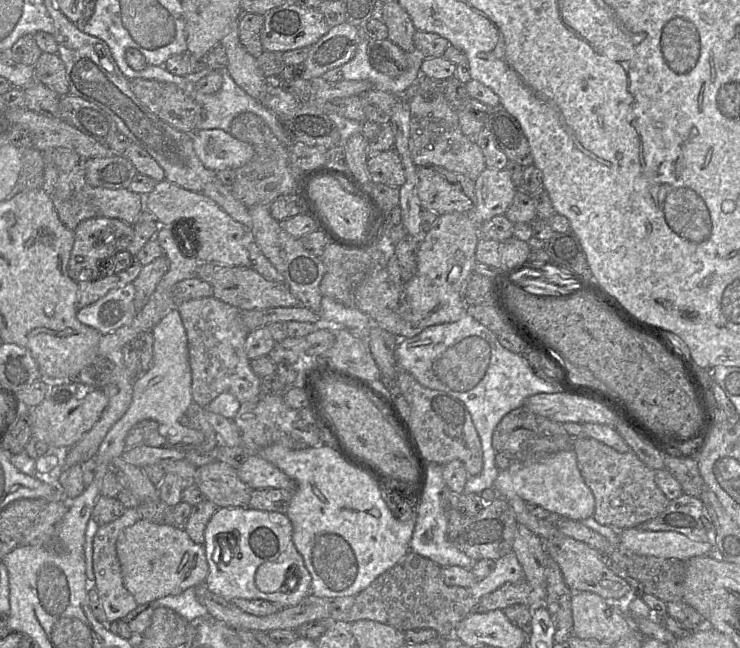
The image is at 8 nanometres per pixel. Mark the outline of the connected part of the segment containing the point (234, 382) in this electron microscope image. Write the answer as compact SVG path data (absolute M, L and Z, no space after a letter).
M214 296L192 299L177 305L188 341L193 402L207 407L222 393L230 393L240 403L260 394L261 379L250 367L244 344L250 332L244 325L241 310Z

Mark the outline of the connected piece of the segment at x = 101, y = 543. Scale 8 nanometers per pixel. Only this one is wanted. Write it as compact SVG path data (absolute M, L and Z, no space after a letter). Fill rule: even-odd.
M137 508L125 509L124 513L118 519L108 524L100 525L93 538L92 564L95 575L93 586L95 587L99 600L103 606L107 623L123 619L138 605L134 597L123 584L121 566L117 557L116 542L121 531L132 526L139 519Z

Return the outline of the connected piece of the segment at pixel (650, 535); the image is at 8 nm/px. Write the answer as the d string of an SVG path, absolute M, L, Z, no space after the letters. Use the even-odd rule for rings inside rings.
M640 528L621 530L620 547L627 554L679 560L705 556L713 551L709 543L695 541L678 532L647 531Z

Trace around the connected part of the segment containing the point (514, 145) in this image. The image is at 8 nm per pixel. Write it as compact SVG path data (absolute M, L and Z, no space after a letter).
M497 107L484 124L492 133L498 149L505 153L509 161L522 167L534 164L529 142L513 115L504 108Z

